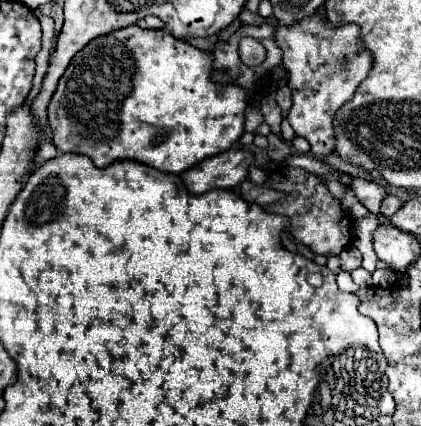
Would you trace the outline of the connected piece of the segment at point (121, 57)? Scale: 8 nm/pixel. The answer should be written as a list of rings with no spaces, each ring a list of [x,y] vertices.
[[[137,24],[109,32],[105,36],[97,36],[93,38],[83,50],[77,52],[77,56],[71,60],[71,64],[67,66],[65,74],[61,76],[57,90],[47,106],[47,120],[49,120],[49,128],[51,128],[51,140],[55,144],[55,148],[63,154],[83,154],[87,158],[93,160],[93,164],[97,168],[107,168],[113,162],[119,160],[133,160],[133,162],[141,162],[147,164],[151,168],[157,168],[161,172],[167,174],[181,174],[187,168],[195,166],[199,160],[217,156],[219,152],[229,150],[243,134],[243,122],[245,122],[245,92],[237,86],[237,84],[215,84],[211,80],[211,72],[213,72],[213,60],[211,54],[205,50],[199,50],[183,40],[177,40],[173,34],[165,32],[165,30],[149,30],[149,28],[139,28]]]

